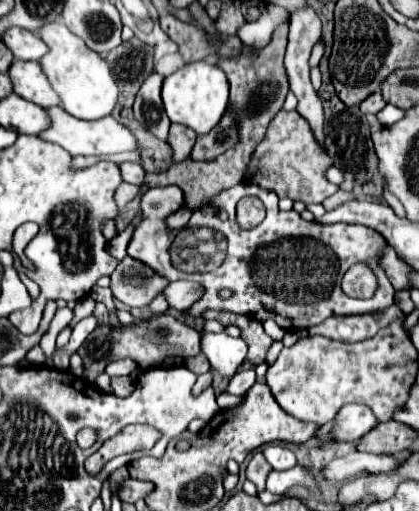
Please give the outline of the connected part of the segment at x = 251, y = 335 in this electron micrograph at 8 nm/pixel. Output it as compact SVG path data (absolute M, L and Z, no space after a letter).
M206 310L202 314L204 318L216 318L224 324L236 324L242 330L242 338L248 344L248 360L252 364L262 364L266 360L266 352L272 346L272 338L264 332L262 324L250 316L242 314L230 314L230 312L220 312L220 310Z

